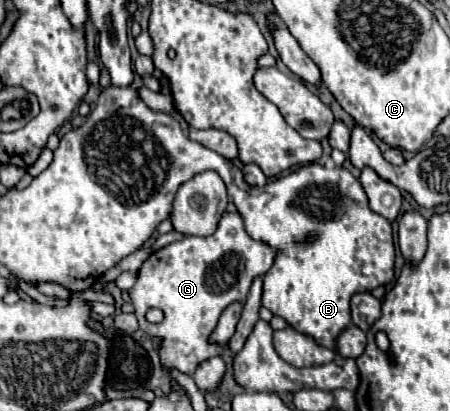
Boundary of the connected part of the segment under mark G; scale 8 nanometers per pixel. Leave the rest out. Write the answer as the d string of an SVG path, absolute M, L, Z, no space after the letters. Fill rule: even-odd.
M225 212L211 236L185 236L181 242L173 242L153 252L139 268L137 282L129 296L135 306L139 328L163 340L159 352L163 366L193 374L199 362L219 356L223 348L209 344L207 338L217 326L221 312L229 304L245 300L253 278L265 274L271 268L273 258L275 250L253 240L245 232L243 220L237 212ZM149 308L159 308L165 314L163 322L147 322L145 314Z

